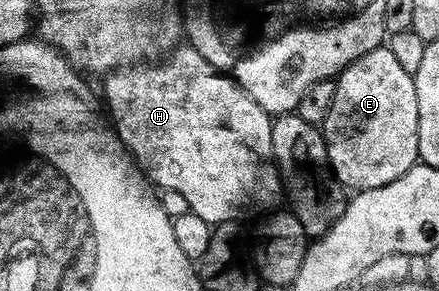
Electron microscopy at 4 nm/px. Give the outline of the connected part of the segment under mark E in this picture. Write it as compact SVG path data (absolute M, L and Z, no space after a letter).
M381 44L377 49L365 52L365 56L361 56L357 60L353 60L353 64L349 64L334 79L335 91L333 92L333 105L329 108L329 112L325 116L325 120L321 124L323 131L323 139L327 145L327 165L330 173L343 186L348 186L348 191L358 192L360 190L368 190L369 188L381 188L385 184L389 184L393 180L397 180L397 176L404 174L408 168L419 162L419 141L417 140L417 92L415 91L415 80L412 74L405 72L405 68L401 68L401 63L393 57L393 52L388 50L386 45Z

